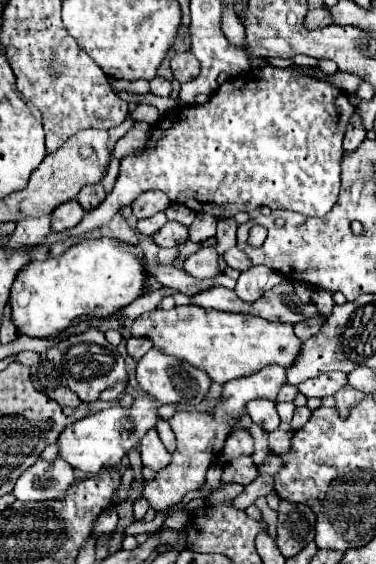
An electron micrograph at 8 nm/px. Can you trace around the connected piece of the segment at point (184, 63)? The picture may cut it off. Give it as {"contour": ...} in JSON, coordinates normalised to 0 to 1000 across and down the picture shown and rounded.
{"contour":[[[481,92],[455,103],[455,124],[460,124],[465,142],[492,149],[492,145],[513,142],[519,135],[529,135],[535,117],[529,117],[529,106],[508,92]]]}

